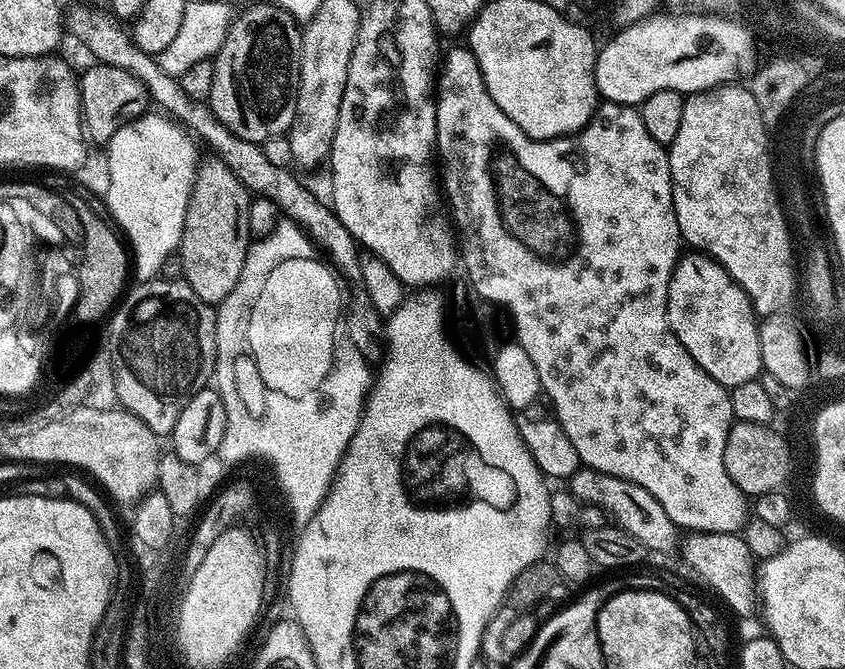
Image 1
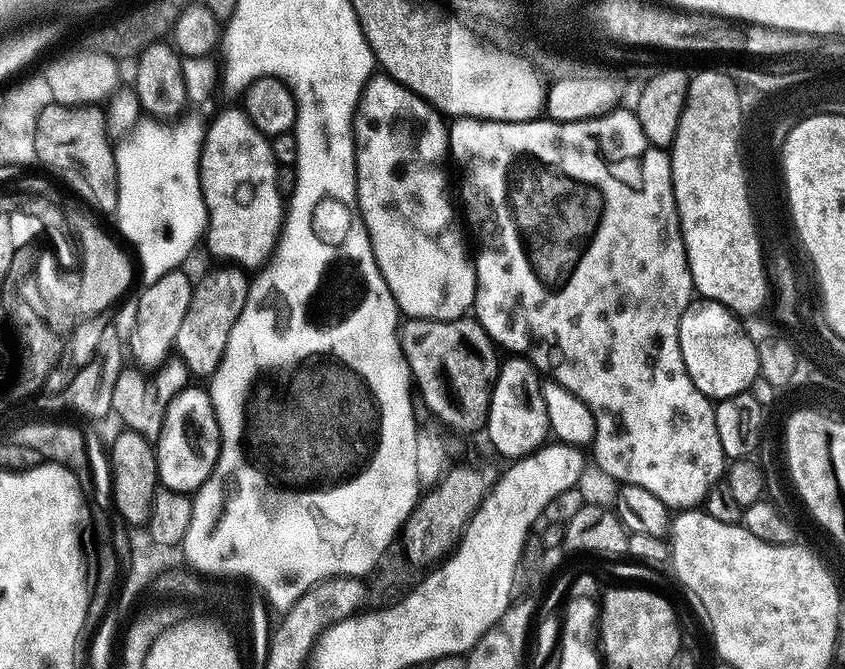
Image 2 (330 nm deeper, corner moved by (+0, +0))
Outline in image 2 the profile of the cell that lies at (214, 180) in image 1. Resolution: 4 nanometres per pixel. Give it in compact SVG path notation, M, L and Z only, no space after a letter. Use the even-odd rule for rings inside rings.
M236 266L218 267L220 268L209 276L195 281L186 318L182 318L182 326L178 330L174 352L193 377L210 378L218 370L224 357L226 342L230 338L230 330L234 322L238 322L242 306L246 306L250 280L245 271Z

